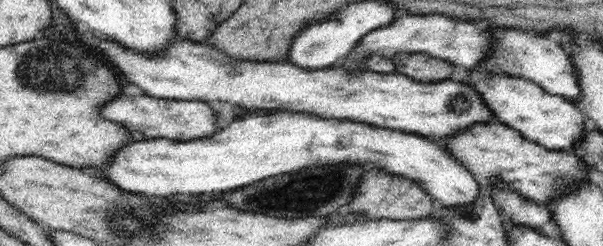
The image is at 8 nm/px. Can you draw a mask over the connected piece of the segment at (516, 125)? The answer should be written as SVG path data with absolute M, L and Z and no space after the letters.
M476 69L461 81L468 81L468 84L484 97L495 121L519 131L528 141L533 141L546 149L562 151L573 149L576 144L581 143L581 137L586 131L583 117L576 103L568 98L546 93L539 85L524 78L480 73Z

